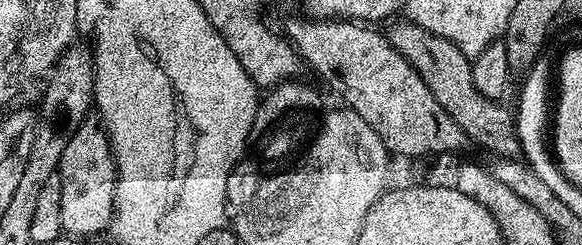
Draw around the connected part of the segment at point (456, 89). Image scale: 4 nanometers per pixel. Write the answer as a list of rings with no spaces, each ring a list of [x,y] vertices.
[[[409,22],[392,25],[388,39],[390,45],[418,71],[428,90],[432,90],[436,102],[440,102],[440,106],[444,106],[456,126],[460,126],[467,141],[475,140],[480,147],[487,148],[498,156],[507,156],[510,160],[522,156],[521,142],[515,128],[515,113],[511,109],[509,112],[505,103],[490,100],[487,96],[482,96],[480,90],[476,90],[472,82],[471,57],[465,56],[452,42]]]

